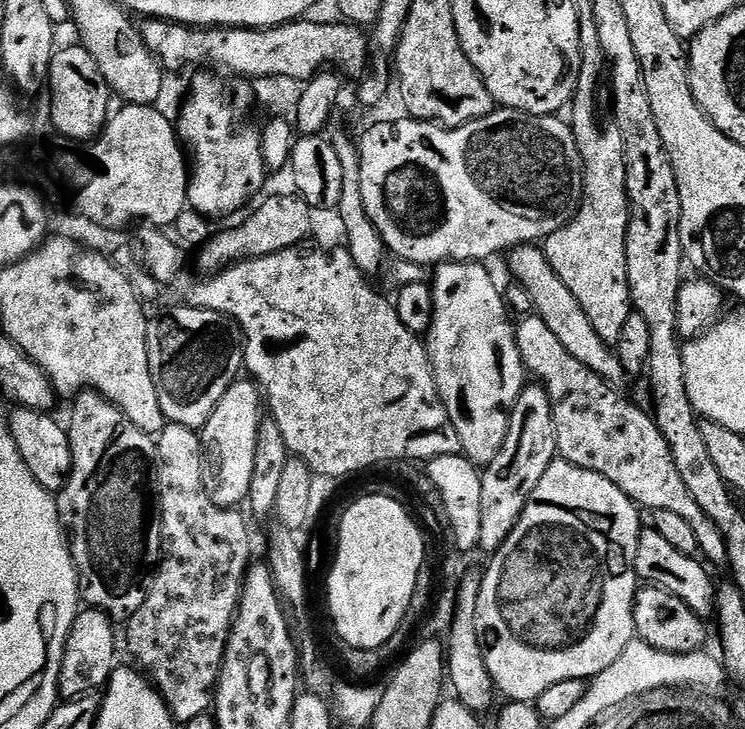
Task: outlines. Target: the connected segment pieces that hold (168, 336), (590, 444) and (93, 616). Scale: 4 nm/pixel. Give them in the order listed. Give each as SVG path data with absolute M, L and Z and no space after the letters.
M172 308L165 316L153 319L148 325L148 357L150 374L154 378L154 390L158 390L158 402L162 406L165 421L187 428L201 429L210 422L214 406L222 402L222 394L235 384L244 368L244 337L240 325L222 312L209 308Z
M535 314L525 315L515 325L516 345L518 354L522 358L525 369L532 372L533 377L538 378L548 391L548 397L552 403L552 417L554 418L554 430L556 431L556 451L559 459L569 460L574 466L582 470L590 470L594 474L602 474L622 494L626 494L632 503L644 510L657 512L658 510L670 510L674 514L679 514L683 520L698 534L699 555L703 557L709 565L728 564L728 543L722 538L718 526L710 522L708 515L690 498L690 490L686 490L686 482L682 482L682 477L678 475L678 466L674 466L672 457L672 447L666 442L662 430L658 430L655 419L647 411L644 412L636 404L631 404L624 396L619 396L617 389L608 381L603 380L598 374L594 374L578 358L573 358L566 351L566 346L558 342L558 337L551 332L550 326L542 322L542 318Z
M85 607L74 618L74 626L70 626L66 650L62 654L62 670L58 674L58 686L64 700L93 695L107 685L112 672L118 667L115 627L117 625L96 608Z

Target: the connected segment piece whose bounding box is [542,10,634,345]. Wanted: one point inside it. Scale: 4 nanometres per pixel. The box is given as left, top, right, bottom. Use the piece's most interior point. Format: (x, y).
(589, 254)

